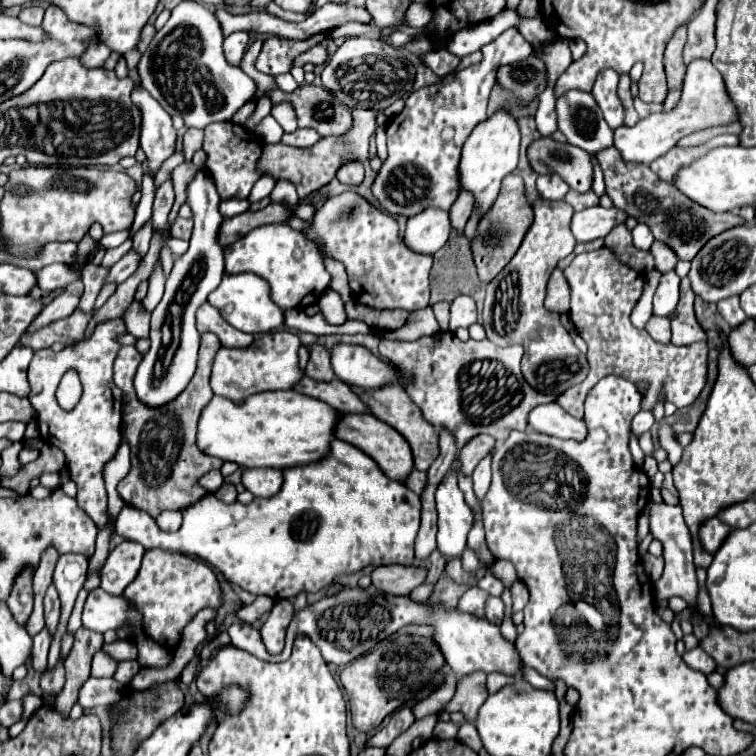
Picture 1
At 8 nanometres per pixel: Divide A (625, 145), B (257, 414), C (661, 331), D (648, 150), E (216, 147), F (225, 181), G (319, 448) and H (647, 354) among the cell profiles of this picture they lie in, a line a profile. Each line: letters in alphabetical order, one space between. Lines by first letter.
A D
B G
C
E F
H

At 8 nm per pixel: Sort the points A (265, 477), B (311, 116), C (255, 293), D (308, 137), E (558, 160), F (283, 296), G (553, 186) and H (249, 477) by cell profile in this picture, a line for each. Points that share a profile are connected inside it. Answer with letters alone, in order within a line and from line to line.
A H
B
C
D
E
F
G

